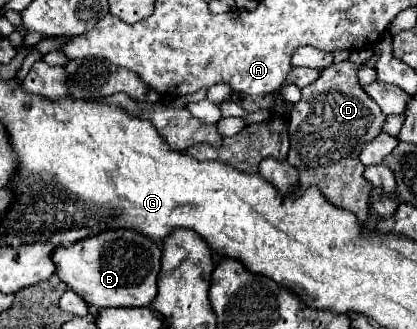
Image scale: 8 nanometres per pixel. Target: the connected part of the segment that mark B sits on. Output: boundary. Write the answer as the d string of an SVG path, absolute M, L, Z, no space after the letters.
M116 229L116 231L104 231L96 237L82 239L70 247L58 247L52 253L52 259L58 267L58 277L74 291L78 293L88 305L94 305L98 309L106 307L148 307L156 297L156 279L160 271L160 249L144 235L128 229Z

